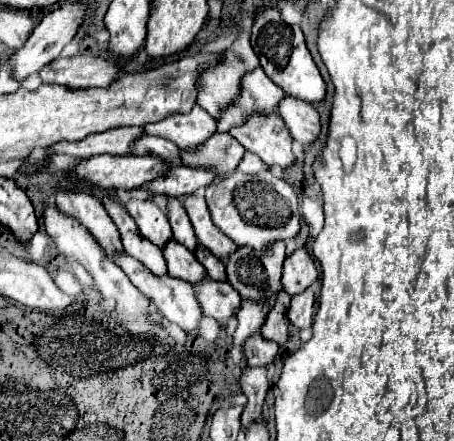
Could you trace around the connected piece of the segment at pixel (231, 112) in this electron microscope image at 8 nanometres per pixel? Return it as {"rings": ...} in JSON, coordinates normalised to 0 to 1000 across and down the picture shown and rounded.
{"rings":[[[577,152],[533,175],[533,211],[529,224],[507,238],[480,270],[480,302],[507,302],[507,293],[524,288],[524,279],[542,279],[555,256],[595,261],[608,256],[612,234],[626,224],[626,206],[604,193]]]}

